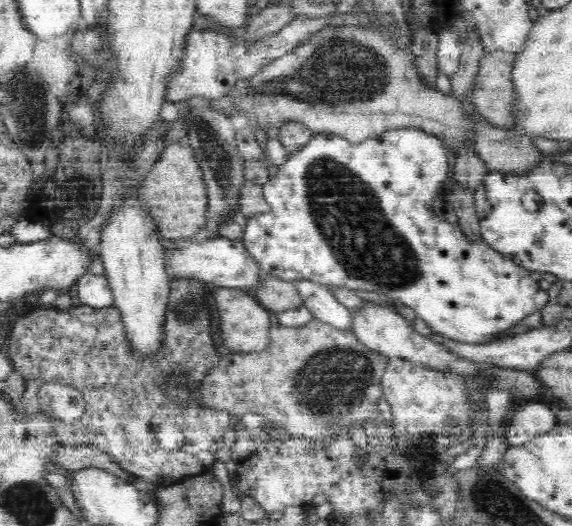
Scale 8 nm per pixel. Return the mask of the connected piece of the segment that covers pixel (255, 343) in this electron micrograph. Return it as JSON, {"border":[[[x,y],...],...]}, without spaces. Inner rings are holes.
{"border":[[[218,287],[219,337],[229,353],[261,352],[269,346],[271,324],[269,310],[261,306],[254,295],[237,288]]]}

